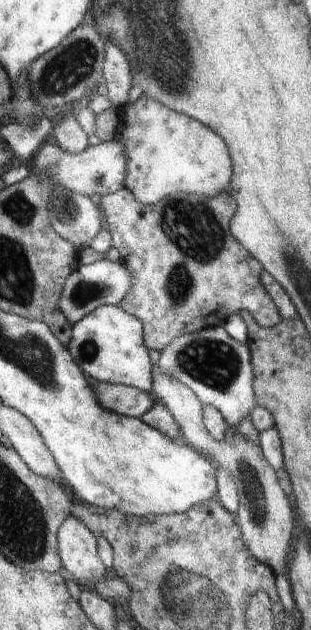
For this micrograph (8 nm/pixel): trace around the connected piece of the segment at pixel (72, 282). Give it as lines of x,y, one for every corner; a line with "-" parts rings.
105,258
89,265
80,265
71,272
65,281
58,305
66,319
71,324
75,324
98,306
118,306
125,298
131,285
132,272
126,267
125,263
109,261

